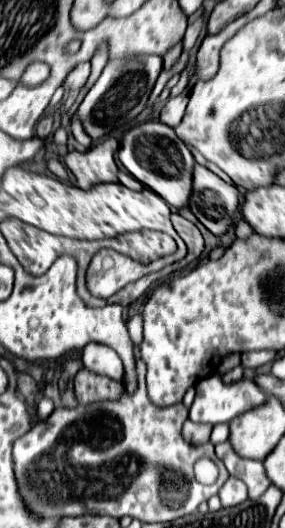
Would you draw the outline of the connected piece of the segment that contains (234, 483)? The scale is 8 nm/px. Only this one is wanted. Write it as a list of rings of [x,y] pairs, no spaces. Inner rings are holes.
[[[230,477],[222,489],[220,489],[220,501],[222,501],[222,507],[234,507],[234,505],[240,505],[242,501],[248,499],[248,489],[246,485],[236,479],[236,477]]]

